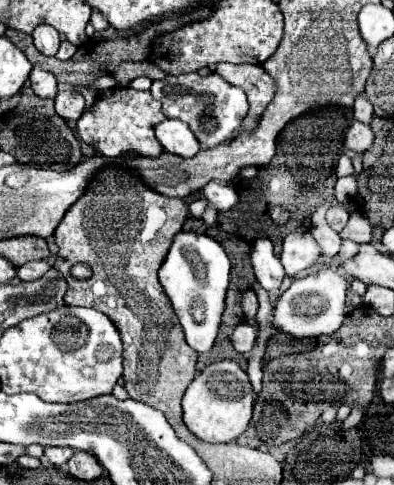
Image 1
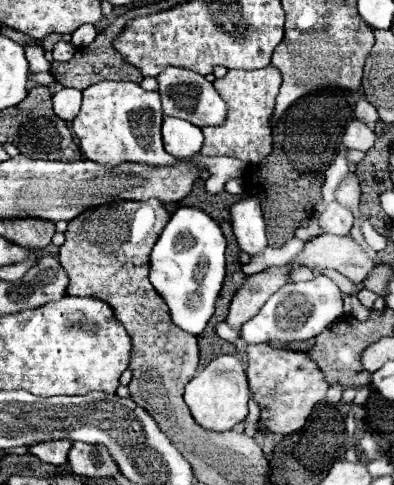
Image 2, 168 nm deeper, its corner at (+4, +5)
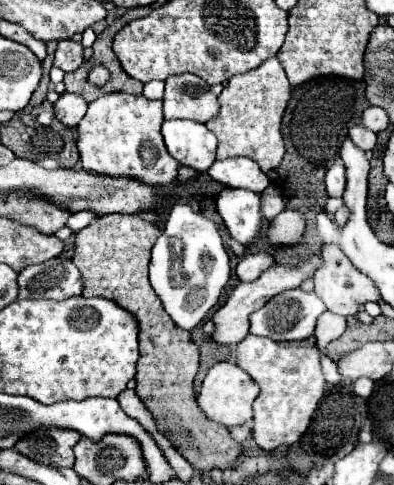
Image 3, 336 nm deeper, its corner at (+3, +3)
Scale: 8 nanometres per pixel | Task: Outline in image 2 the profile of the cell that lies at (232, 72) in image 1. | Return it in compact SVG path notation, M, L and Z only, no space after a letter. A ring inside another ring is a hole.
M274 66L258 70L228 70L226 76L216 78L214 86L218 94L228 104L228 120L222 126L204 128L204 148L202 156L232 156L244 164L260 164L264 156L272 152L272 128L270 116L274 110L274 100L280 88L282 76Z

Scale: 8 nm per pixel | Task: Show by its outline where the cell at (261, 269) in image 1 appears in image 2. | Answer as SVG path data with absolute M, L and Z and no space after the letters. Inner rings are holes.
M246 198L236 202L230 214L232 214L232 228L240 248L250 256L260 256L260 252L268 248L268 242L258 198Z

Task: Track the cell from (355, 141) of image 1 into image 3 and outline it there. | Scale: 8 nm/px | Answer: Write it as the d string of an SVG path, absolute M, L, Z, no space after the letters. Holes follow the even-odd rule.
M361 124L353 126L353 128L349 130L349 136L351 136L351 140L353 140L357 146L361 146L361 150L373 150L375 144L377 144L377 134L371 132L371 130L367 130L367 128L361 126Z

